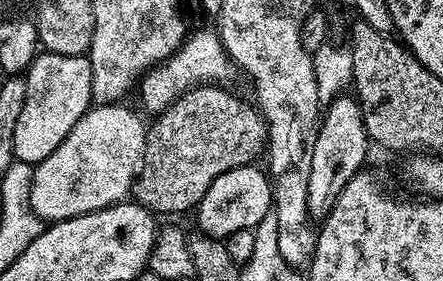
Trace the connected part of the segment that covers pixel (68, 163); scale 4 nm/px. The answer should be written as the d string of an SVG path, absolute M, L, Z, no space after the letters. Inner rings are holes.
M95 105L87 111L77 125L45 157L45 161L34 164L31 173L31 208L36 211L39 218L44 221L58 221L72 219L90 211L99 211L103 207L113 207L128 198L135 182L139 164L143 158L145 141L147 140L147 127L139 120L135 111L130 111L124 105Z

